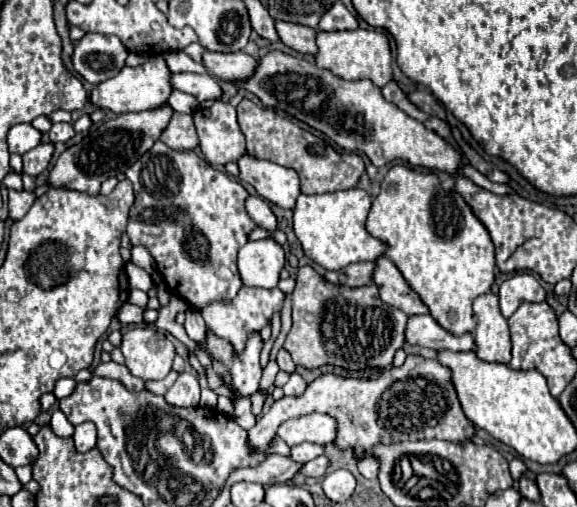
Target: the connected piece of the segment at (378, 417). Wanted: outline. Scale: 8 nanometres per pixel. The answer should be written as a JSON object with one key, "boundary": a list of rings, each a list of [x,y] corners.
{"boundary":[[[409,354],[403,366],[383,368],[377,376],[371,378],[321,374],[307,386],[301,396],[283,396],[275,400],[269,412],[261,416],[249,430],[249,442],[257,448],[257,452],[265,452],[279,424],[315,412],[335,418],[337,436],[333,444],[339,450],[351,450],[357,456],[357,468],[365,478],[377,478],[379,474],[381,460],[367,454],[377,444],[431,438],[467,444],[475,436],[475,426],[461,410],[461,402],[451,382],[451,370],[439,360],[427,360],[423,356]]]}

